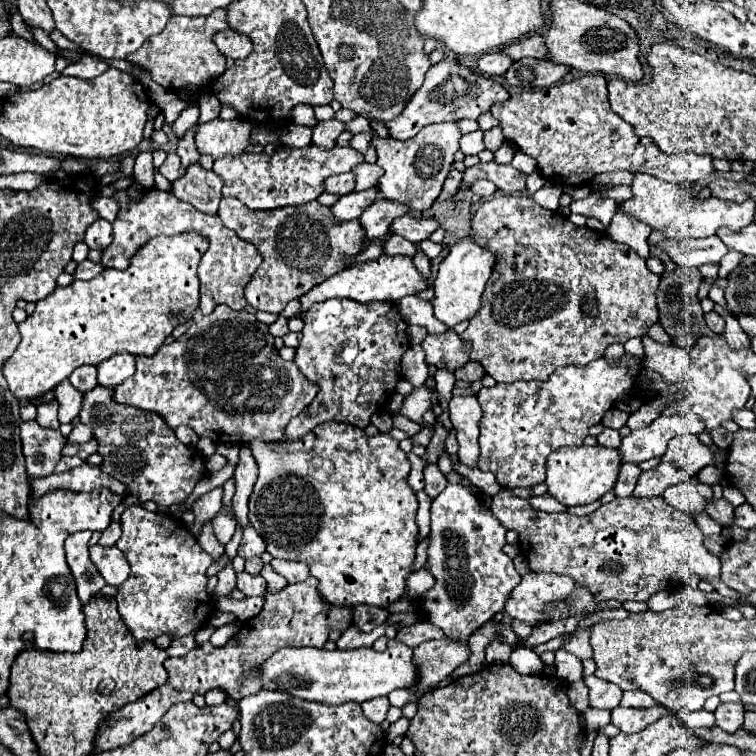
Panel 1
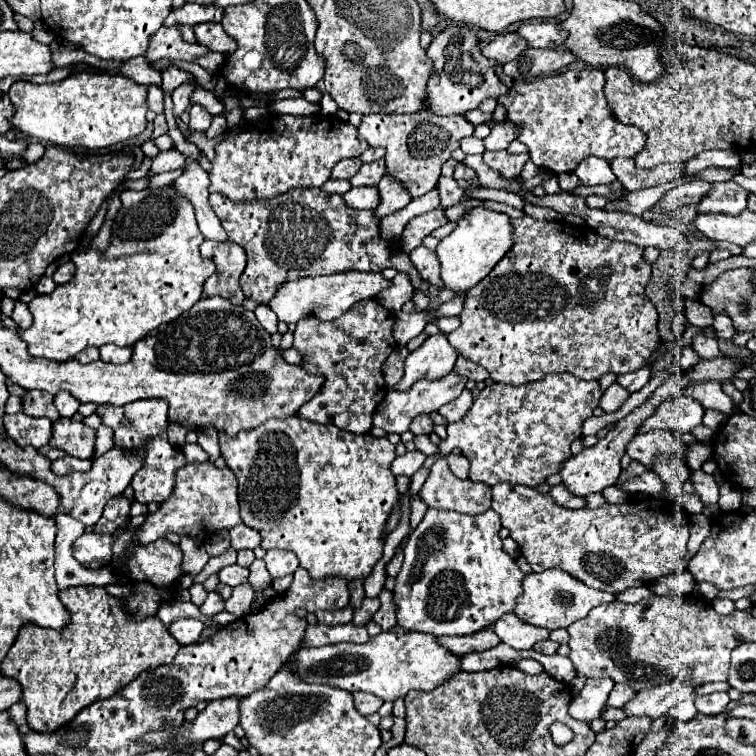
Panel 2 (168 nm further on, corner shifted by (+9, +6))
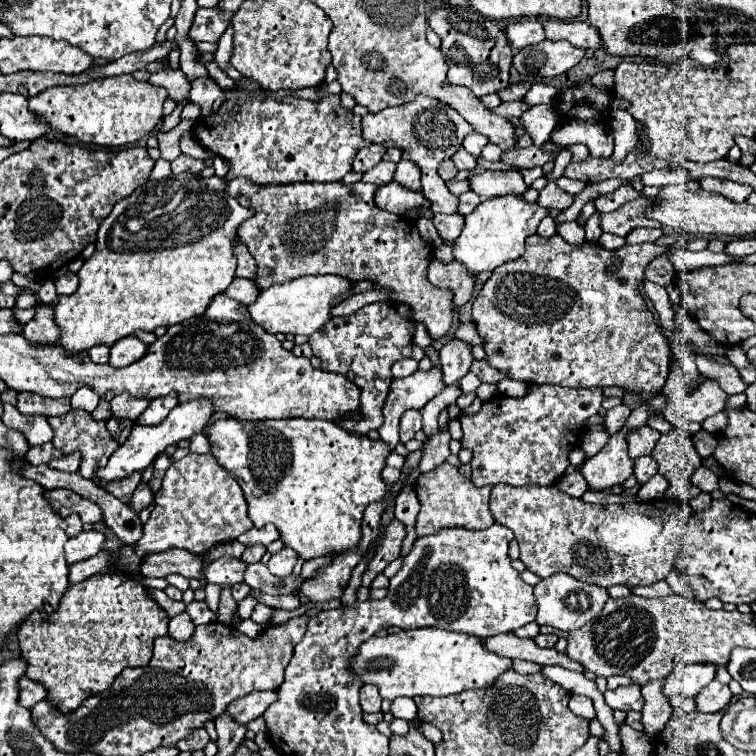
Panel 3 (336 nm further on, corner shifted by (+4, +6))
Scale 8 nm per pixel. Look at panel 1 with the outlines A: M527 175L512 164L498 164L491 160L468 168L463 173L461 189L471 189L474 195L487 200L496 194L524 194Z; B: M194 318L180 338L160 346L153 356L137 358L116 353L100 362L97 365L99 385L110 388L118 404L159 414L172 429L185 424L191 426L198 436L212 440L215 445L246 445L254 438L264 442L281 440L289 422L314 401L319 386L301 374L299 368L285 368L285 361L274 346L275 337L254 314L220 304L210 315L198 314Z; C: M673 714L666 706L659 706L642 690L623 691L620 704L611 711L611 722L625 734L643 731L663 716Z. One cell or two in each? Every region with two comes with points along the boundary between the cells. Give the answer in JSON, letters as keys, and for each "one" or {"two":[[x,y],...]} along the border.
{"A":{"two":[[471,188],[478,179],[483,178],[488,179],[498,192]]},"B":{"two":[[138,358],[132,375],[111,389]]},"C":{"two":[[619,705],[628,707],[656,705]]}}

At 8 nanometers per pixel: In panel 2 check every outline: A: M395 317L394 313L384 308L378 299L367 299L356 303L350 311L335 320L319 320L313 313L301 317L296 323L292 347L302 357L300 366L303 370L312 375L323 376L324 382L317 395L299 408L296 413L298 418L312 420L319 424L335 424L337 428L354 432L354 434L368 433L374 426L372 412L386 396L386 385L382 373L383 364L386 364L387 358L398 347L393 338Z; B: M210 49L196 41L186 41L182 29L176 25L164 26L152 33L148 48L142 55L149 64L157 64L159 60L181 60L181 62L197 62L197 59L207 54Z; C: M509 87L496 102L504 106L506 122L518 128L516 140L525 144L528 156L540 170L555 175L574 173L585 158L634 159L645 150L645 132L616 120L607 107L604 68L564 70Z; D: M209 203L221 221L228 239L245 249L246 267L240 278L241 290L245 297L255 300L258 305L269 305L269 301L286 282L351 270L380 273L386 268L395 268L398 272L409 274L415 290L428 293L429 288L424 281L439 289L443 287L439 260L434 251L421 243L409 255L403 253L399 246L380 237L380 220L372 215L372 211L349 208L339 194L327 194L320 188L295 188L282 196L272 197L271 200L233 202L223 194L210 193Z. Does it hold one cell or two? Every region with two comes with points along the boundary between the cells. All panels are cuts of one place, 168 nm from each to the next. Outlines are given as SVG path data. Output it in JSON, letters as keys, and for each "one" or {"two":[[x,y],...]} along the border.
{"A":"one","B":"one","C":"one","D":{"two":[[408,255],[410,263],[423,281]]}}

